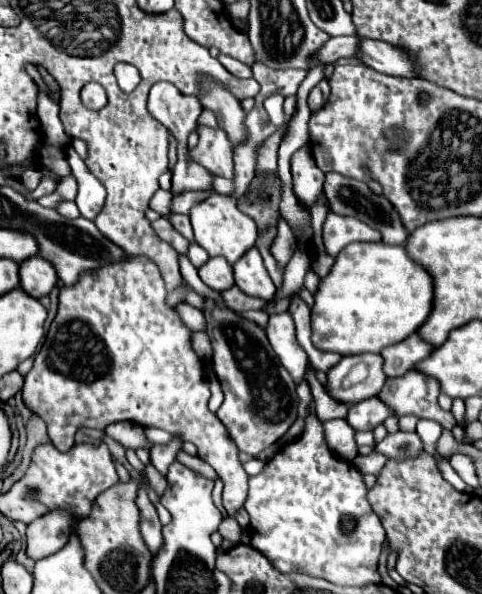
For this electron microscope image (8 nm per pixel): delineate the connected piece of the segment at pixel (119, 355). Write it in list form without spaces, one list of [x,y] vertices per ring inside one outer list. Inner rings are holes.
[[[127,255],[115,265],[103,265],[93,273],[81,273],[77,285],[61,287],[59,309],[53,319],[47,339],[35,357],[33,369],[25,377],[23,401],[39,417],[47,421],[51,443],[59,451],[73,447],[73,437],[79,427],[105,429],[115,421],[133,421],[137,425],[153,425],[171,435],[181,435],[199,449],[199,457],[207,461],[223,481],[223,507],[229,517],[245,505],[249,475],[239,461],[239,449],[233,445],[225,425],[209,411],[209,383],[203,373],[203,363],[191,349],[191,331],[183,325],[173,307],[165,305],[165,285],[161,273],[149,257]]]

